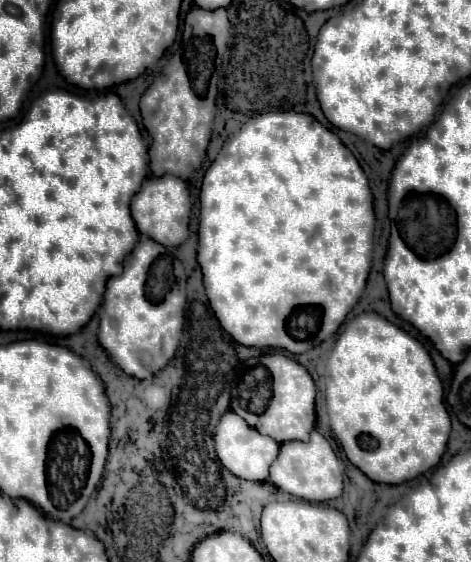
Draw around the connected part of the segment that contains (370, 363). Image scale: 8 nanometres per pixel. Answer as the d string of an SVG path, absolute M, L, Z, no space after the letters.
M377 313L357 315L337 337L325 365L325 403L329 425L347 459L371 481L399 485L435 467L445 453L451 419L443 405L443 387L423 343Z

